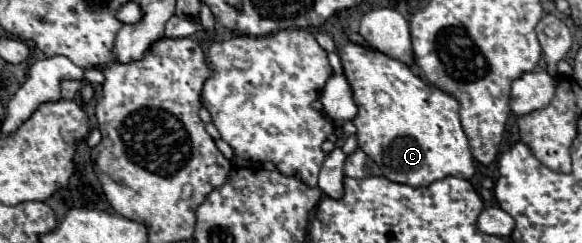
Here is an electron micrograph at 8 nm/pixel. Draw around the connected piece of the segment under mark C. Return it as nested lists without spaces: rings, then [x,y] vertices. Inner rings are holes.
[[[347,43],[339,57],[359,109],[353,119],[359,147],[379,165],[387,179],[425,187],[443,177],[473,177],[473,155],[459,123],[459,103],[455,97],[425,83],[405,63],[373,47]],[[381,93],[387,93],[389,101],[379,97]]]

